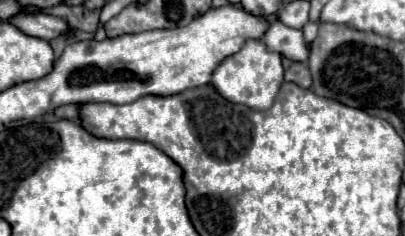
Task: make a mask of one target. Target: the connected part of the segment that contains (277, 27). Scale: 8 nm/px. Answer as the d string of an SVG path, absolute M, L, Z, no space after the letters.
M276 17L270 19L272 25L268 33L262 37L268 49L276 49L276 53L292 59L292 61L308 61L308 43L304 39L302 29L294 29L278 21Z

